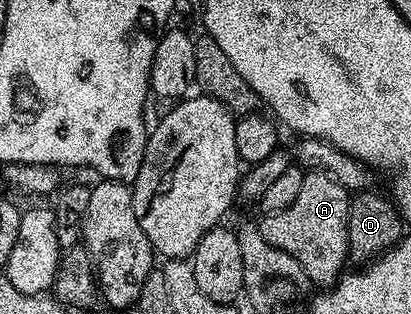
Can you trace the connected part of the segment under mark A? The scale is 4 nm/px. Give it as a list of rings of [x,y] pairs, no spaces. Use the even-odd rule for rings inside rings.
[[[306,172],[303,187],[295,202],[287,206],[287,210],[270,212],[260,217],[263,238],[267,238],[271,246],[287,250],[287,254],[291,254],[291,258],[295,258],[299,266],[303,266],[310,285],[332,286],[346,271],[349,260],[347,210],[350,199],[348,190],[339,186],[339,182],[331,182],[327,174]]]

